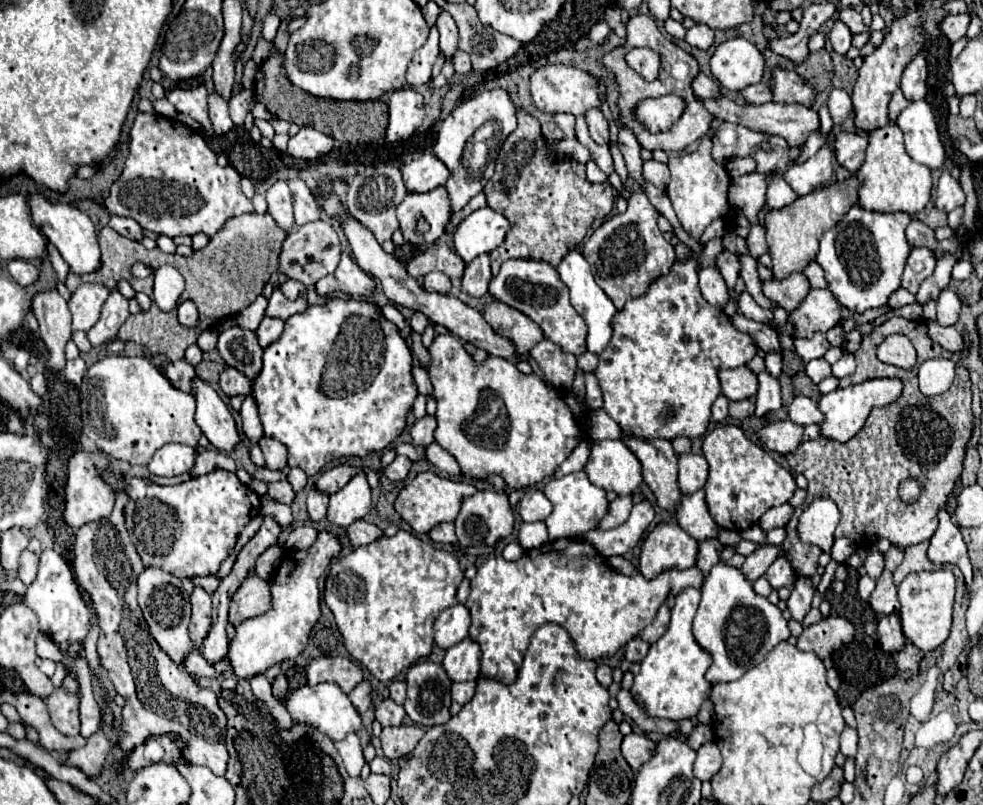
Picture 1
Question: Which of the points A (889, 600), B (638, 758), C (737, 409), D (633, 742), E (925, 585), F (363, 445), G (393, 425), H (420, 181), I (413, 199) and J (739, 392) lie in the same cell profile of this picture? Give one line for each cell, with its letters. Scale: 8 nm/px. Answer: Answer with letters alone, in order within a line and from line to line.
A
B D
C
E
F G
H
I
J

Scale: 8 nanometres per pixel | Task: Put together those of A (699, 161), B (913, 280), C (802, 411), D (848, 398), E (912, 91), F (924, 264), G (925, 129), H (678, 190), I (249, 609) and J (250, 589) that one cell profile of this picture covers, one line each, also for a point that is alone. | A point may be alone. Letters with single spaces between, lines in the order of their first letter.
A H
B F
C
D
E
G
I J

